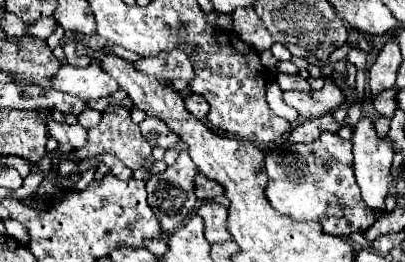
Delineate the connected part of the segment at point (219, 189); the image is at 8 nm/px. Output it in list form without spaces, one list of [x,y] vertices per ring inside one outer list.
[[[199,173],[197,181],[195,181],[195,193],[199,199],[215,199],[215,197],[223,195],[225,191],[223,191],[223,185],[219,185],[217,181],[207,179],[205,175]]]

